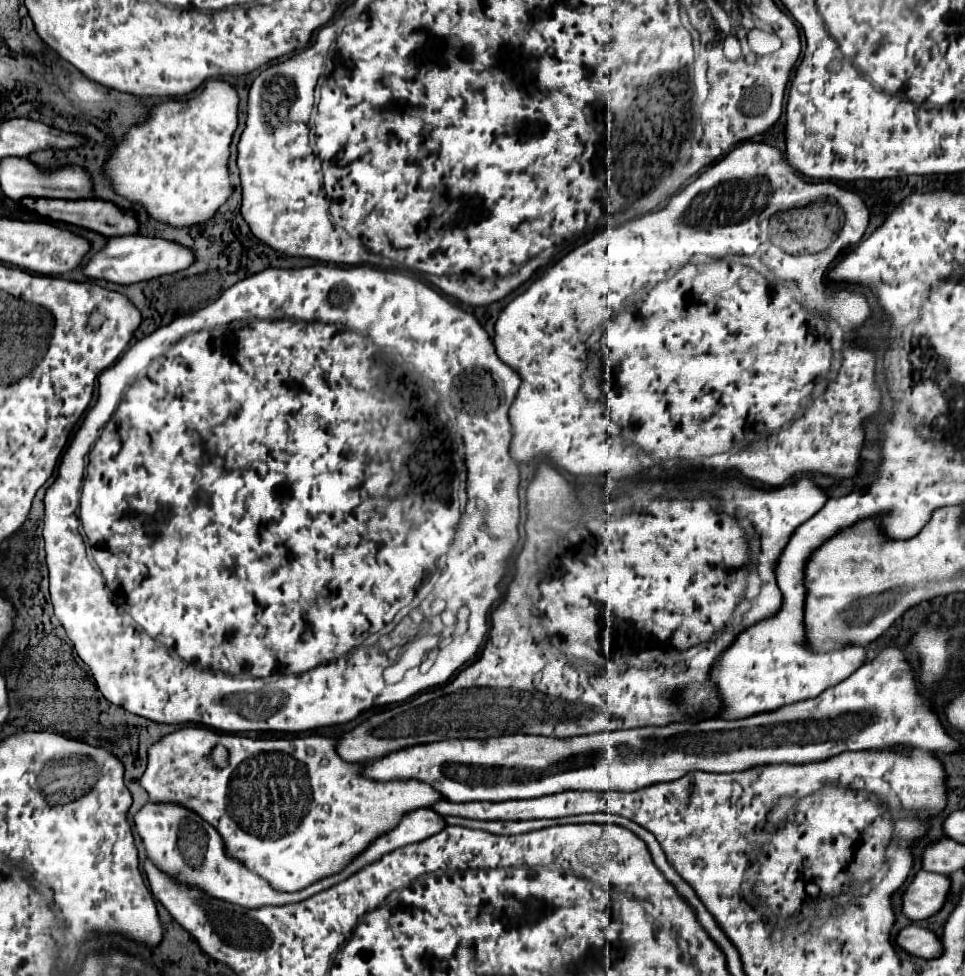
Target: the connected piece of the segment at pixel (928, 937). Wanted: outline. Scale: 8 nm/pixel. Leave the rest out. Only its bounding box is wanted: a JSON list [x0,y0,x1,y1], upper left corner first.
[898,926,942,958]

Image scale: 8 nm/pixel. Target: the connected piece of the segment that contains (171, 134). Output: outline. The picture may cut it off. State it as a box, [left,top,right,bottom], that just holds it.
[106,78,238,226]

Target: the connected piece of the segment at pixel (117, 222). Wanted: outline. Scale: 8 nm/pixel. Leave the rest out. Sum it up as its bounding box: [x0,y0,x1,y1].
[22,198,138,238]

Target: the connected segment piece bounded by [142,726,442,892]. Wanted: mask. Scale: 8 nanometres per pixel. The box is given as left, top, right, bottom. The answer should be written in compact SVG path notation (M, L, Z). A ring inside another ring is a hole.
M188 726L164 736L148 750L148 768L142 786L154 804L180 804L212 824L224 840L226 854L260 874L278 892L298 892L306 886L338 874L354 860L368 842L392 830L400 818L418 808L432 808L442 796L422 782L374 782L362 774L364 766L340 762L336 740L312 734L290 738L249 738L218 734L208 728ZM216 744L226 746L228 766L216 768L210 752Z

